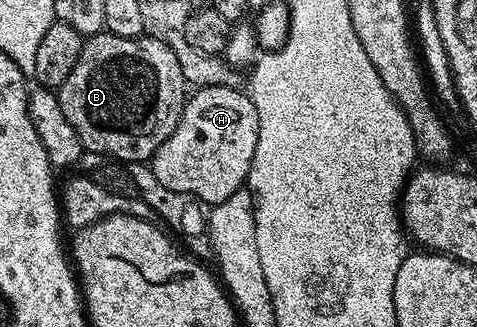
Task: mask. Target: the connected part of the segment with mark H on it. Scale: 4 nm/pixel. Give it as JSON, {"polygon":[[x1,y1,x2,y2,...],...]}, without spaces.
{"polygon":[[216,85,214,88,199,87,187,99,186,109,182,112,176,130,172,130,169,138,154,151,149,165,163,186,168,186,168,190,182,192,195,201,203,200,206,206,213,206,232,198,232,194,239,192,249,181,252,158,256,154,257,137,256,106,245,91,225,88,222,85]]}

